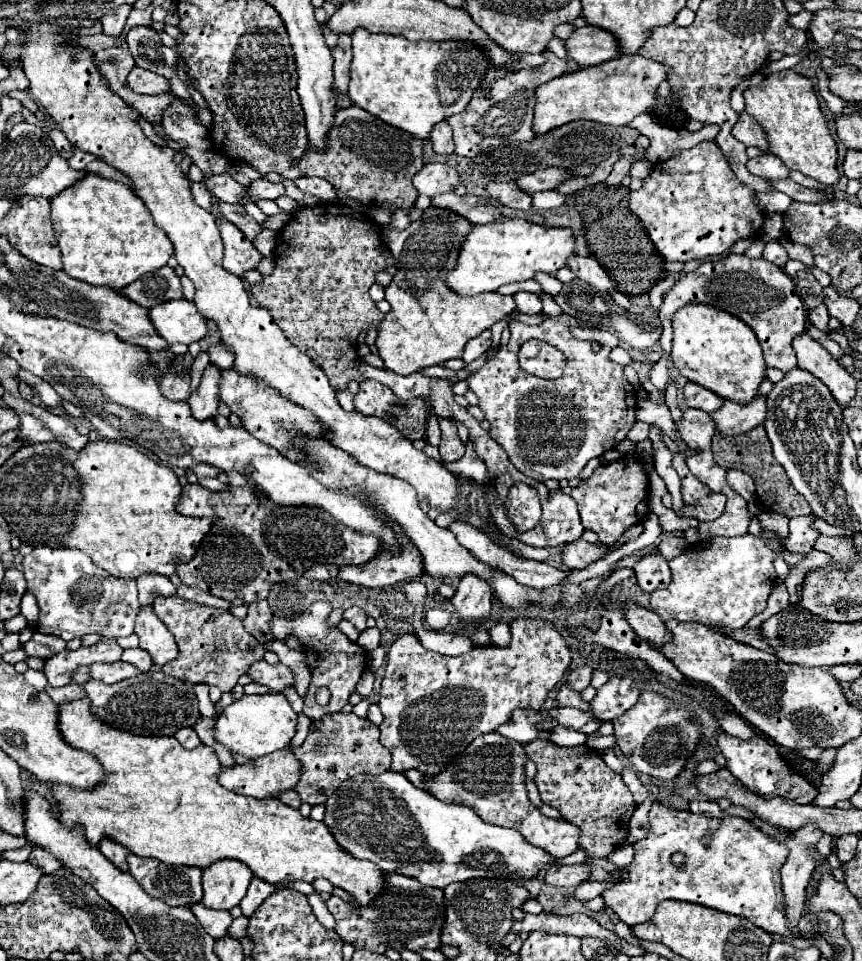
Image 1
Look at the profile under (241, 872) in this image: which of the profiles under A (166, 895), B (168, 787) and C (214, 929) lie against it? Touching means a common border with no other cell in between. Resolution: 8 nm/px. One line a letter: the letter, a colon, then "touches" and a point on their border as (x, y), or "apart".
A: touches (202, 885)
B: touches (231, 858)
C: touches (213, 908)

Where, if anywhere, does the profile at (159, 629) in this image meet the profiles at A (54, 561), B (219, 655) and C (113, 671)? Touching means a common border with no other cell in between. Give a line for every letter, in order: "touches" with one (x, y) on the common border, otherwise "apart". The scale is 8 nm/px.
A: touches (135, 618)
B: touches (170, 632)
C: apart

